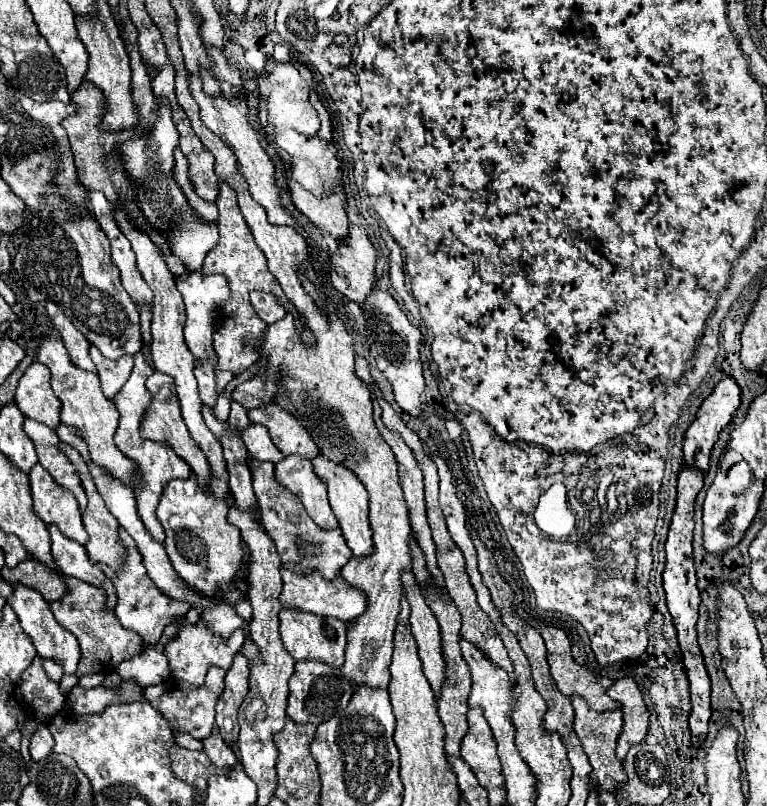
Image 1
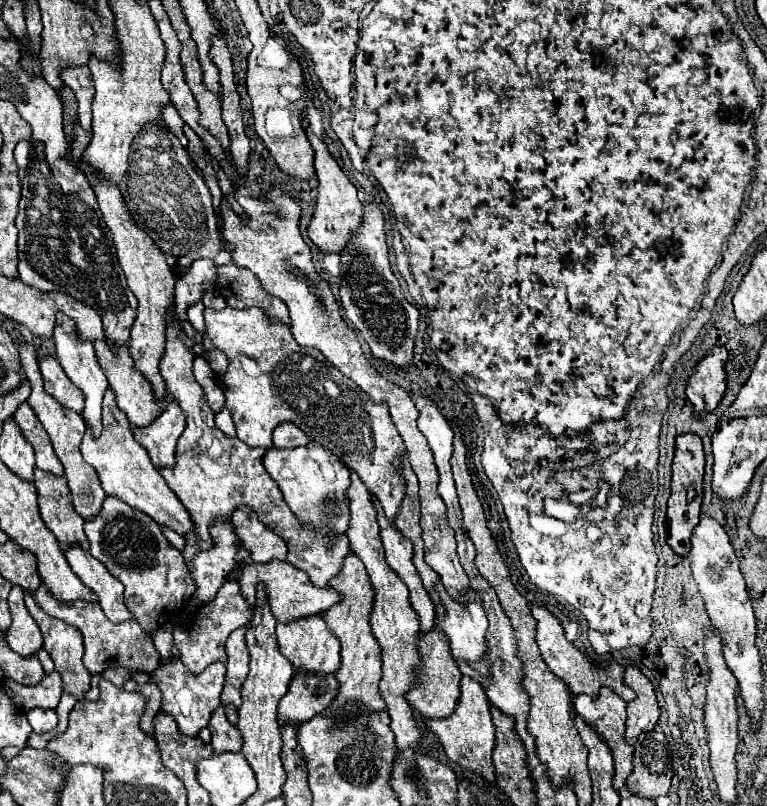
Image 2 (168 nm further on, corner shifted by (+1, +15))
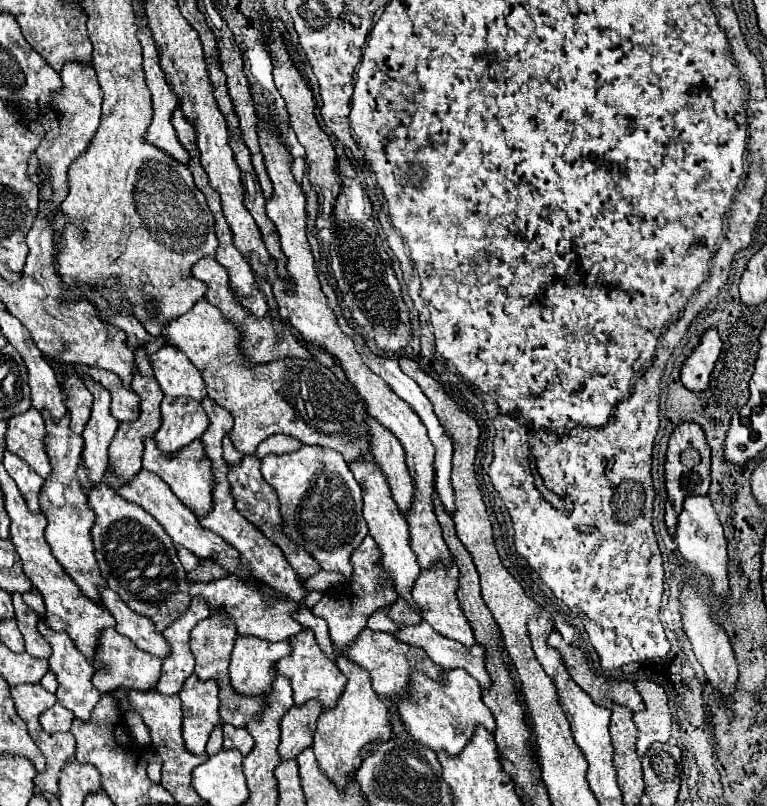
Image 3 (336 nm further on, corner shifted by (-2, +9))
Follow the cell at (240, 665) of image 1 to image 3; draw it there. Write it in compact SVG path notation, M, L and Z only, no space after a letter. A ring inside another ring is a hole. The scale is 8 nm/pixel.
M237 635L231 651L229 677L239 695L261 695L269 689L275 663L291 651L287 641L271 643L259 637Z

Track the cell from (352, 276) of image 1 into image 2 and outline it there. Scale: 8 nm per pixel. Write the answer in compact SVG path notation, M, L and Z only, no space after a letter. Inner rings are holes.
M306 117L302 119L302 125L308 135L308 141L312 141L314 169L316 169L316 179L318 179L318 203L316 203L316 209L314 209L314 215L312 215L312 221L308 227L308 237L322 251L340 253L344 249L346 241L352 239L352 231L356 227L360 227L360 223L362 223L362 203L358 199L358 191L356 191L354 183L344 175L344 171L340 169L336 159L328 153L326 143L312 133Z

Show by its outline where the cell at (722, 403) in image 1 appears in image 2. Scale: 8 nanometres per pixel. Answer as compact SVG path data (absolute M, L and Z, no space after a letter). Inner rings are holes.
M712 347L708 355L694 367L694 373L688 379L686 395L694 403L694 411L702 413L714 411L726 391L726 373L724 363L728 359L726 347Z

